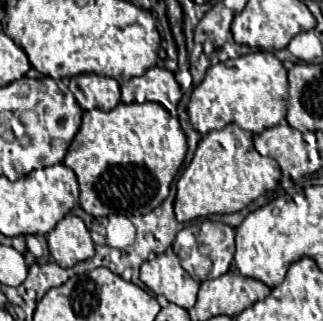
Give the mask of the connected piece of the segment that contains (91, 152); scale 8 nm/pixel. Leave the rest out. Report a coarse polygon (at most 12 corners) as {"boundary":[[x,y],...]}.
{"boundary":[[156,102],[90,110],[64,164],[90,216],[164,202],[188,152]]}

